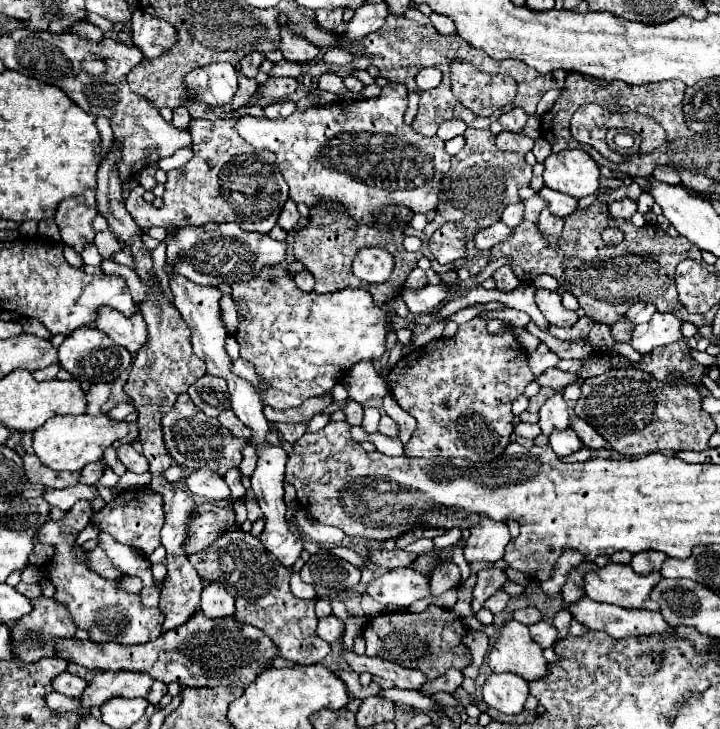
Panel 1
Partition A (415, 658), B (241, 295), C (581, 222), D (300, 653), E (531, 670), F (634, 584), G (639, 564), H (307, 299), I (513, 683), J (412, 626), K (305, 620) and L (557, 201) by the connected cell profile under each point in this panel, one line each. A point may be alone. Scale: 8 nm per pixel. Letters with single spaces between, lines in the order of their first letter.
A J
B H
C
D K
E
F
G
I
L

